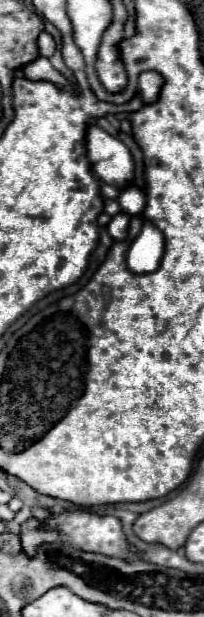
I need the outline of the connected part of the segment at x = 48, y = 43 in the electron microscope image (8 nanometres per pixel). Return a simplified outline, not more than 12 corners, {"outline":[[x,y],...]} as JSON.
{"outline":[[48,32],[38,38],[42,56],[50,58],[56,50],[56,42]]}

